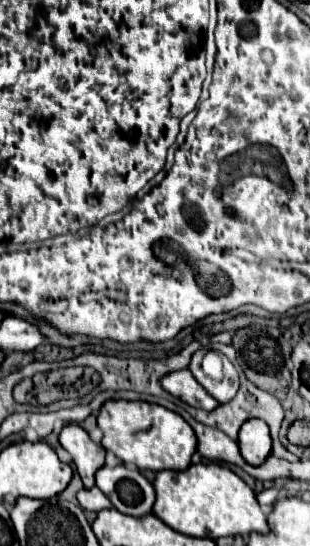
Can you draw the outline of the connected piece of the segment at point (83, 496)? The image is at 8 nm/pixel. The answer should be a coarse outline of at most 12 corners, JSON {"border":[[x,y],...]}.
{"border":[[83,488],[77,500],[83,510],[101,512],[111,502],[99,488]]}

